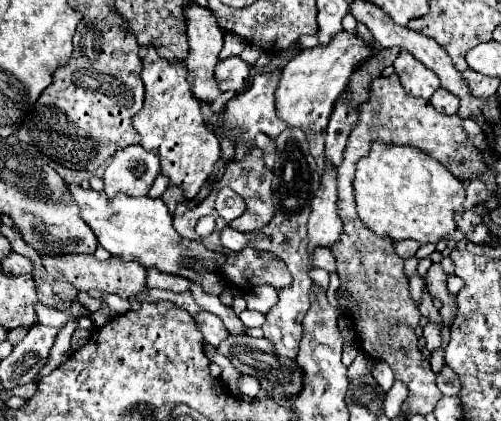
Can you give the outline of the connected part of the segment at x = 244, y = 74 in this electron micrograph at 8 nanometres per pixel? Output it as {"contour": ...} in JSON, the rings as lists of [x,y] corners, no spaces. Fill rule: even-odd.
{"contour":[[[235,55],[219,61],[215,69],[215,81],[219,83],[221,91],[241,91],[247,87],[249,73],[251,73],[251,65]]]}

